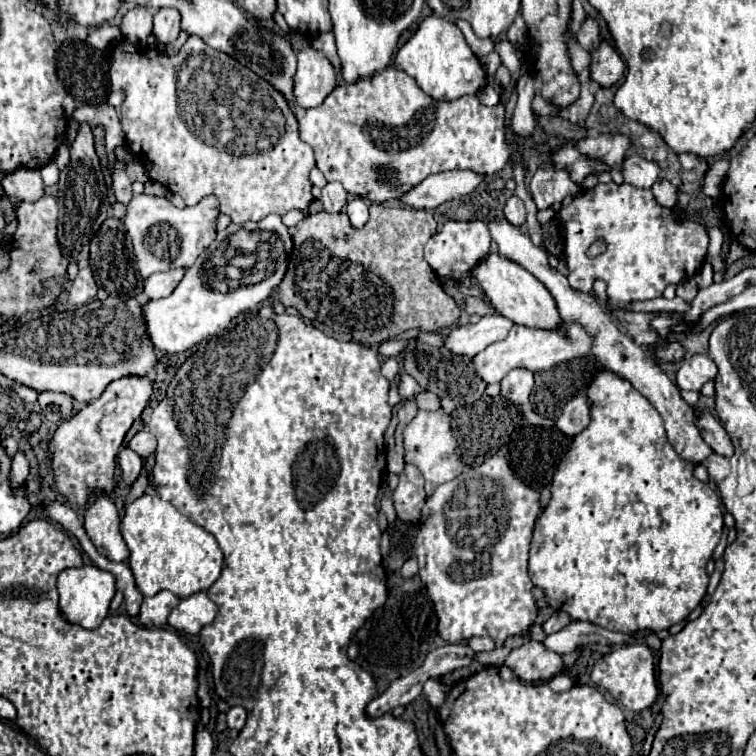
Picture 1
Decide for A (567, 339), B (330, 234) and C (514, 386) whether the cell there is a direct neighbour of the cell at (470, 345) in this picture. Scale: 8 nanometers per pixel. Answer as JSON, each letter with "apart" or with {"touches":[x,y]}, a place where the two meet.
{"A":{"touches":[495,342]},"B":{"touches":[453,324]},"C":"apart"}

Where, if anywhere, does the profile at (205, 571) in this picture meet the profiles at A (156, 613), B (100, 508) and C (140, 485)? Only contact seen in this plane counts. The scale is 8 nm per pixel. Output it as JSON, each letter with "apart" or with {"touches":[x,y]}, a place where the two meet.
{"A":{"touches":[163,590]},"B":{"touches":[124,541]},"C":{"touches":[135,498]}}

